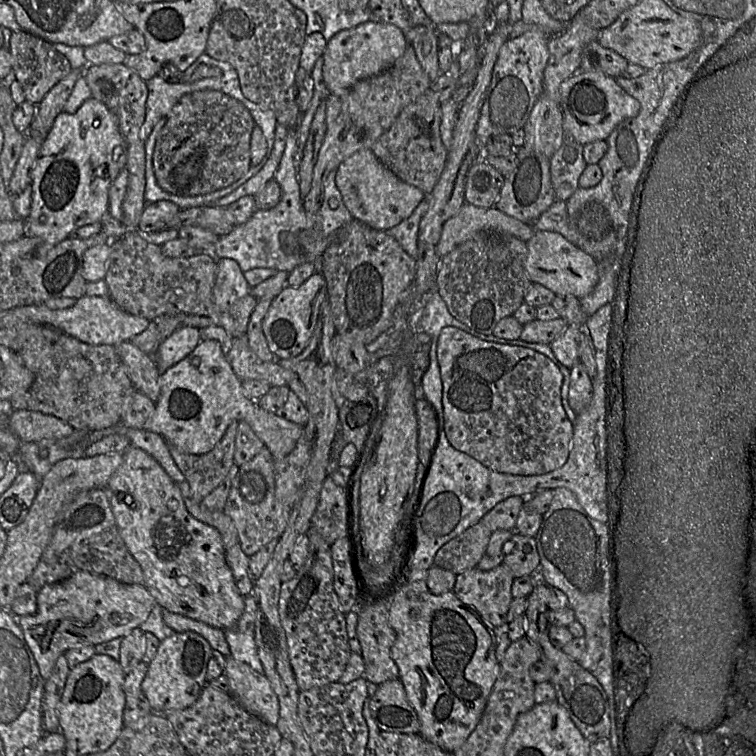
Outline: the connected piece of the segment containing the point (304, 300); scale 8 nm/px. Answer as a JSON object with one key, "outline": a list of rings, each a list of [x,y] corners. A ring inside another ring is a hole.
{"outline":[[[314,273],[300,286],[286,286],[273,299],[263,321],[263,332],[272,353],[288,359],[303,352],[313,335],[321,305],[326,298],[326,283],[321,273]]]}

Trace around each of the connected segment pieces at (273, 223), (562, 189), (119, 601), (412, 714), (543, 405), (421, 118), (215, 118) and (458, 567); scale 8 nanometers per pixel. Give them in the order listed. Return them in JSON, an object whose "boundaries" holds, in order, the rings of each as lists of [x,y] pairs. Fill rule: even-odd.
{"boundaries":[[[[288,130],[285,150],[274,180],[281,187],[279,203],[268,210],[256,209],[251,218],[236,226],[230,233],[218,239],[210,251],[217,259],[233,259],[245,272],[256,268],[270,268],[291,272],[296,266],[314,262],[329,247],[333,235],[354,218],[343,203],[342,195],[335,182],[336,173],[322,180],[324,200],[319,211],[312,214],[306,211],[300,196],[300,184],[295,168],[296,132]]],[[[565,135],[565,142],[550,158],[555,201],[566,201],[579,188],[579,178],[586,166],[583,145]]],[[[80,571],[65,580],[44,586],[37,592],[37,612],[17,617],[17,620],[41,676],[46,680],[50,677],[58,657],[67,650],[123,638],[147,620],[155,605],[155,599],[143,584],[125,584],[107,576]]],[[[399,678],[380,684],[375,694],[369,697],[369,708],[381,731],[402,734],[420,732],[417,713],[408,701]]],[[[448,326],[436,341],[443,385],[443,431],[449,443],[486,467],[514,475],[541,475],[567,461],[574,423],[562,402],[564,377],[546,356],[519,346],[481,340]]],[[[429,88],[398,116],[391,128],[370,150],[399,179],[429,194],[436,186],[446,164],[448,150],[440,135],[441,105]]],[[[201,90],[184,95],[180,101],[173,107],[170,113],[166,116],[166,123],[157,136],[154,152],[153,152],[153,167],[154,174],[158,185],[170,194],[195,197],[206,195],[211,192],[226,188],[240,179],[249,170],[254,168],[254,159],[251,153],[251,137],[252,133],[257,126],[253,116],[249,110],[235,98],[218,90]]],[[[481,521],[444,544],[436,553],[433,566],[460,574],[476,568],[483,557],[492,531]]]]}

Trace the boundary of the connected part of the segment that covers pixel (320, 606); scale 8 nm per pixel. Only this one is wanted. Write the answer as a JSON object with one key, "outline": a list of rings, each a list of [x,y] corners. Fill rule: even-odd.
{"outline":[[[311,523],[306,535],[310,541],[307,559],[293,579],[282,582],[278,604],[280,621],[286,633],[289,661],[300,692],[339,681],[351,655],[345,614],[340,610],[339,600],[333,588],[331,544],[311,528]]]}

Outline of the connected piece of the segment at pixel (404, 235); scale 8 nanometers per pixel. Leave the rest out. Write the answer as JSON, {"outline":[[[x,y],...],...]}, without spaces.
{"outline":[[[426,195],[409,217],[398,225],[384,230],[388,235],[394,237],[402,248],[412,257],[415,257],[419,250],[419,225],[428,207],[429,202]]]}

